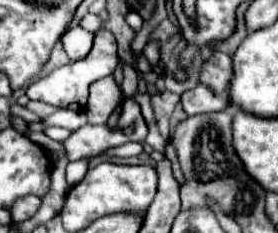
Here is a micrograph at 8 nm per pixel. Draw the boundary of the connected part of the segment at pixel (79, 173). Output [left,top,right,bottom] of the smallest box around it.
[66,158,90,186]

